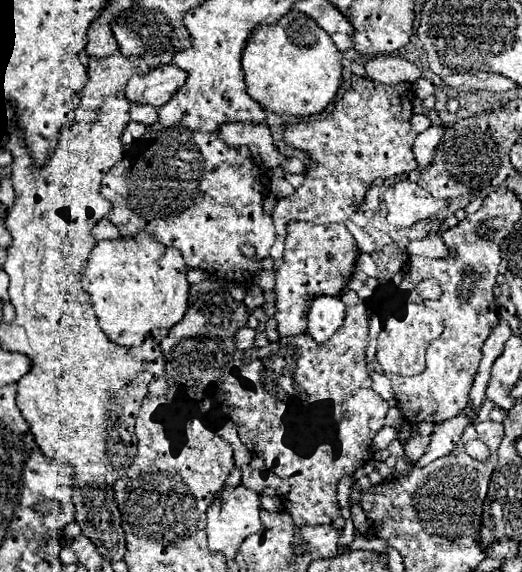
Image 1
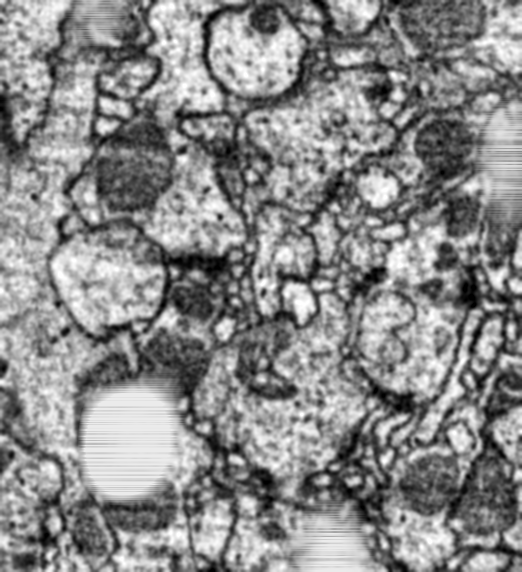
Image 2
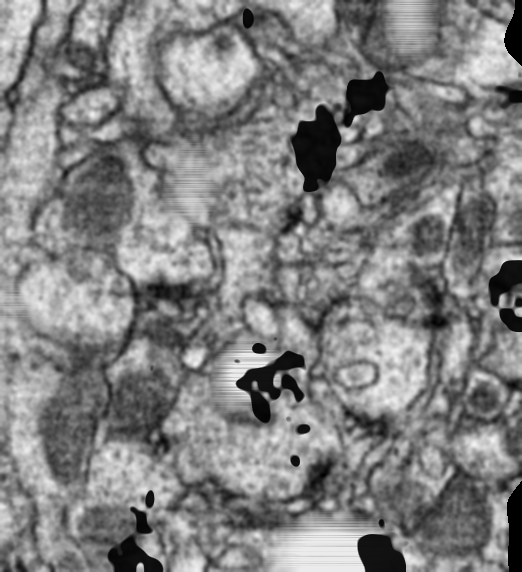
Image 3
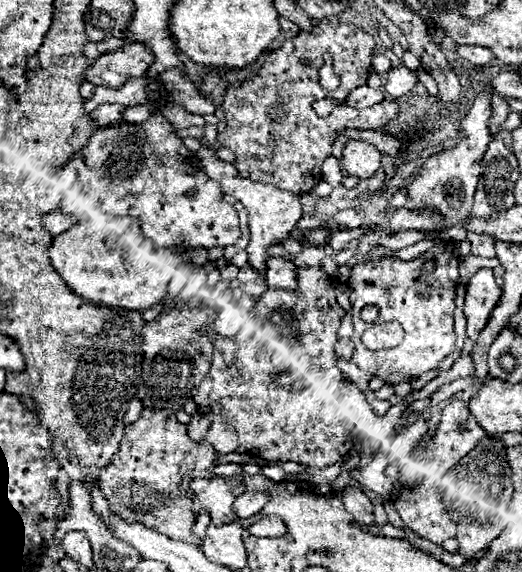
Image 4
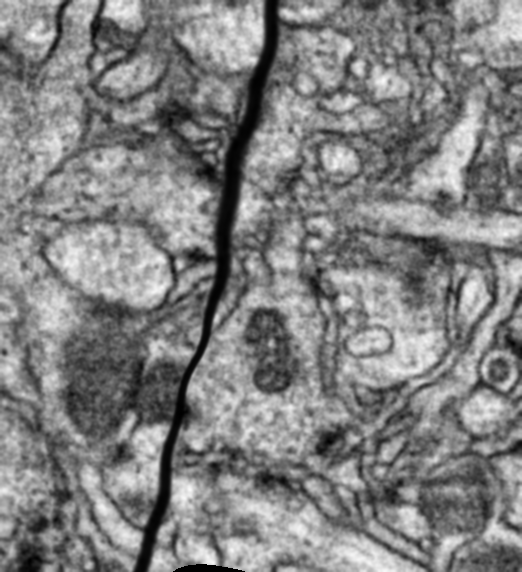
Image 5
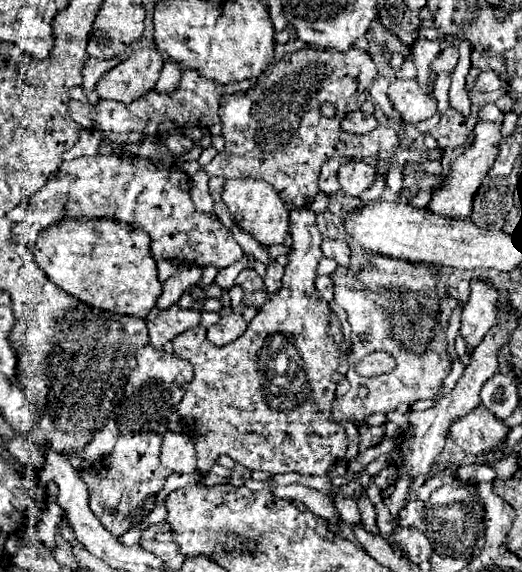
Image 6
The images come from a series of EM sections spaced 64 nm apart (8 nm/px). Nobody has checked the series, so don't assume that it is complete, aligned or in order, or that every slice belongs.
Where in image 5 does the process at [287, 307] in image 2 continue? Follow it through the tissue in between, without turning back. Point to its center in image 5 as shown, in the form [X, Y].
[256, 270]

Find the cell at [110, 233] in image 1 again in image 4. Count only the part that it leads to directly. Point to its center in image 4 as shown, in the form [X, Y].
[57, 223]

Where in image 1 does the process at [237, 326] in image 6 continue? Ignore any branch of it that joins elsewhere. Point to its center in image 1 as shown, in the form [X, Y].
[244, 340]

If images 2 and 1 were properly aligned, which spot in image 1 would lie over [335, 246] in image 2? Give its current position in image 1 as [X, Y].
[361, 256]

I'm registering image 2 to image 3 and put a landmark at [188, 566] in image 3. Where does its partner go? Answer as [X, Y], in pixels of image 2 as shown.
[211, 537]

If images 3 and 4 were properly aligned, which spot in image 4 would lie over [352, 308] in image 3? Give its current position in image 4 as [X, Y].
[377, 269]

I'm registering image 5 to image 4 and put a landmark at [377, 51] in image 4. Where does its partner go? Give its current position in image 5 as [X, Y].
[356, 55]

